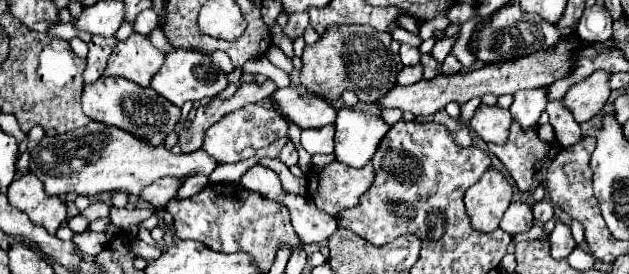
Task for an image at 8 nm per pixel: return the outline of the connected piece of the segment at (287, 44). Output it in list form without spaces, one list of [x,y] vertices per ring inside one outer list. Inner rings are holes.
[[[275,25],[271,32],[273,32],[271,33],[272,43],[278,46],[286,56],[293,58],[293,41],[283,33],[283,29]]]

